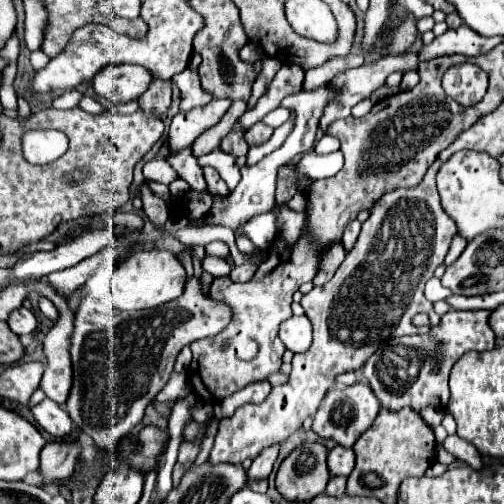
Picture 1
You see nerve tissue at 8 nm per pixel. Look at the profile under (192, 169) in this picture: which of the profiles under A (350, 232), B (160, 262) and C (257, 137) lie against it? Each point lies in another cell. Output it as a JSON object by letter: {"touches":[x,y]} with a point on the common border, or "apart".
{"A":"apart","B":"apart","C":"apart"}

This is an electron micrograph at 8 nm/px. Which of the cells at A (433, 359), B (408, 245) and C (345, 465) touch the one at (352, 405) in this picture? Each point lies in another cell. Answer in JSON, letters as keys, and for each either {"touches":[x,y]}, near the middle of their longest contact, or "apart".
{"A":{"touches":[373,392]},"B":{"touches":[323,399]},"C":{"touches":[344,446]}}

